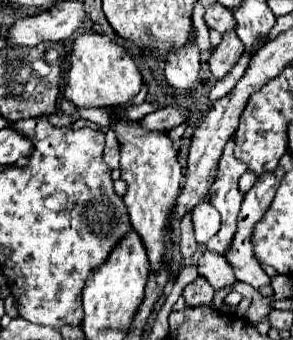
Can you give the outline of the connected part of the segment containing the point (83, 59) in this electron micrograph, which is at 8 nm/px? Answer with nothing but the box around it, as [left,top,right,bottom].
[63,33,141,107]

